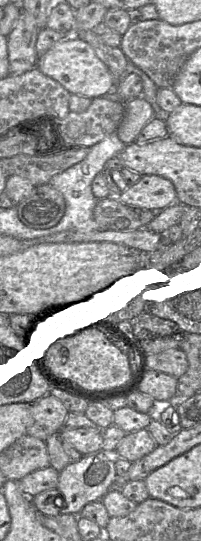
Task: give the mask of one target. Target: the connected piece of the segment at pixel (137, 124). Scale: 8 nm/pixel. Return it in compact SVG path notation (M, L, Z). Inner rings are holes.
M141 97L125 103L123 119L117 129L119 139L125 144L136 141L143 127L154 117L151 105Z

